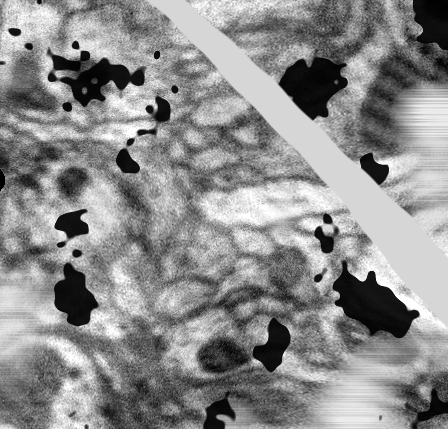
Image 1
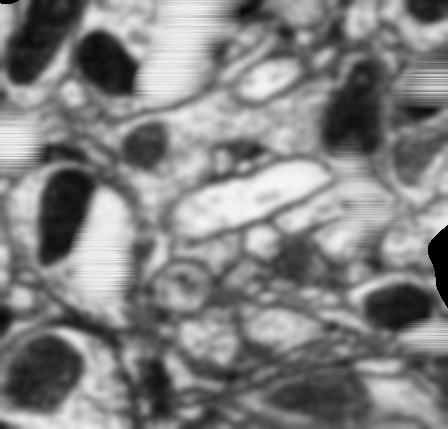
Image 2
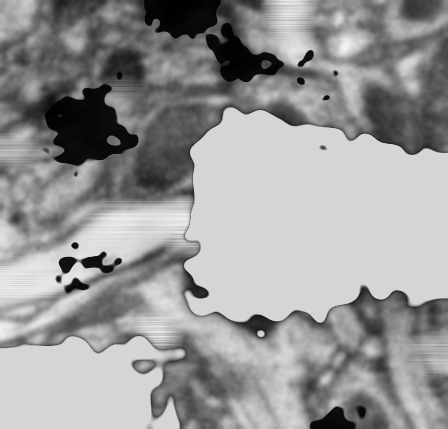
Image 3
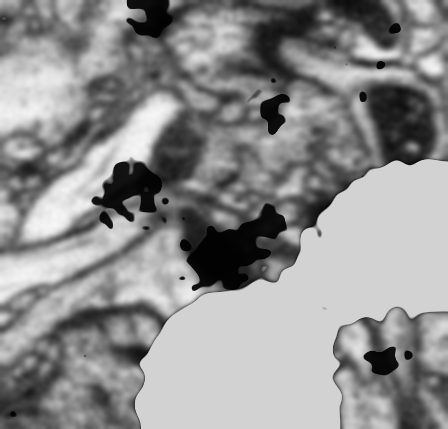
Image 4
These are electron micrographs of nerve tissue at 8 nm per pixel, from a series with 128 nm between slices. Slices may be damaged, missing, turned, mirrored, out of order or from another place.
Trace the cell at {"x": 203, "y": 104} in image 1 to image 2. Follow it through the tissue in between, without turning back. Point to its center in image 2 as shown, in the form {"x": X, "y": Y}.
{"x": 276, "y": 75}

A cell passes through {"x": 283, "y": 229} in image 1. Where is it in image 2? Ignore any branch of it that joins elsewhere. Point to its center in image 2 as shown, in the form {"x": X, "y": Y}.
{"x": 338, "y": 240}

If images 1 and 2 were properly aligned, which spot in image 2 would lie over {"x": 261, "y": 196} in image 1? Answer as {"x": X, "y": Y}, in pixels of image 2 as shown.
{"x": 275, "y": 181}

